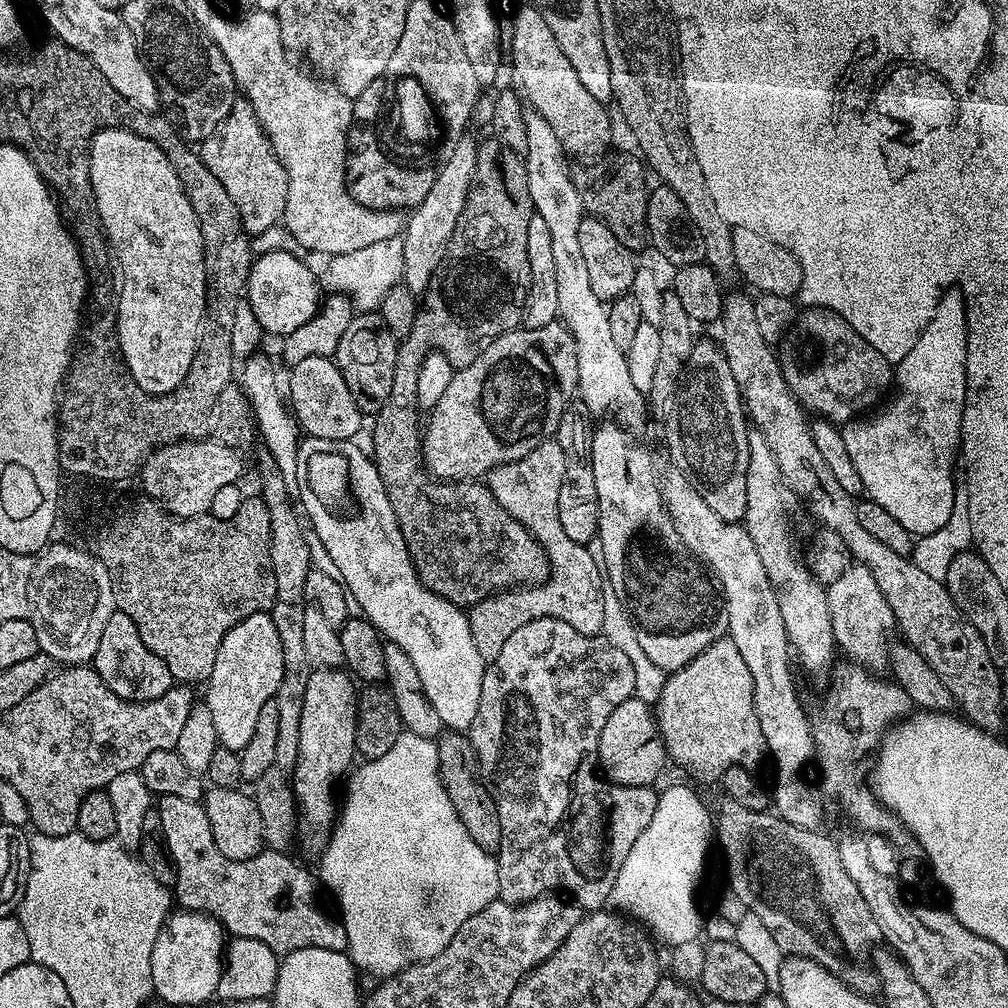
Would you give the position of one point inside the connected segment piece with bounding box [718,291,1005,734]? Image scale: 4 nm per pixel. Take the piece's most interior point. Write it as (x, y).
(926, 614)

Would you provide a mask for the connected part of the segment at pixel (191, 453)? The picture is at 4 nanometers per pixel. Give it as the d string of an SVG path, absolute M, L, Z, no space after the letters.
M211 438L177 440L161 444L139 469L138 480L144 483L143 495L170 516L203 516L208 512L214 493L222 486L237 483L244 472L239 451Z

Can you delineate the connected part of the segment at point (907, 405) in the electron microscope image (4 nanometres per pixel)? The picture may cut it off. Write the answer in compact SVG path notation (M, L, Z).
M953 286L942 294L930 322L926 322L926 330L918 334L918 342L910 346L910 354L902 358L900 363L894 368L894 392L896 397L881 410L877 416L869 415L867 418L853 418L843 425L842 431L846 442L847 453L854 462L854 467L858 470L861 479L861 486L866 493L867 499L878 502L882 510L886 510L897 522L902 522L906 530L911 532L913 537L919 538L924 535L933 534L936 530L941 530L942 526L950 519L950 512L954 507L954 478L952 471L958 465L958 453L960 452L960 427L966 415L966 346L968 345L968 310L964 307L964 293L959 287Z

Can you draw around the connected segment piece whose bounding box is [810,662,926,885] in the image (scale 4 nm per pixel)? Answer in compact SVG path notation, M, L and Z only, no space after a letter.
M844 662L838 668L831 673L832 685L829 686L820 709L816 713L813 711L810 716L814 764L815 767L820 767L819 791L825 801L833 800L852 819L854 827L861 828L856 830L861 833L873 832L874 835L889 840L896 848L908 848L908 861L905 862L904 869L898 872L898 876L905 885L912 884L926 876L924 848L917 840L913 840L911 832L893 812L880 805L876 795L872 793L871 783L866 779L870 772L870 757L879 749L885 732L913 711L912 699L900 689L899 684L887 684L876 677L879 675L858 664Z

